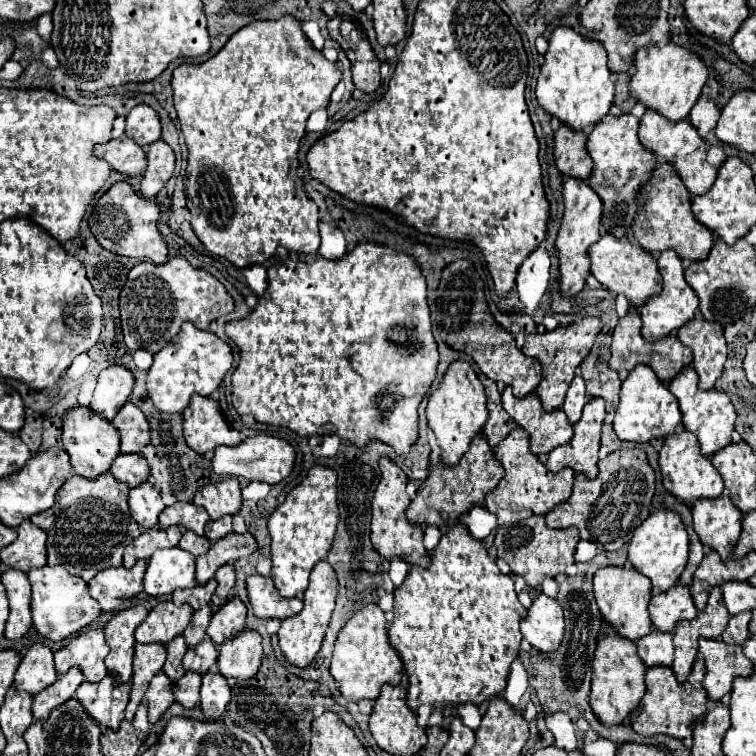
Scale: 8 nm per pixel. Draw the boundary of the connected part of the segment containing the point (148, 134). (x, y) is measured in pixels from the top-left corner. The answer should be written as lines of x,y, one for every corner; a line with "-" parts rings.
137,105
127,115
127,131
137,145
147,147
153,141
161,139
161,123
157,113
149,105

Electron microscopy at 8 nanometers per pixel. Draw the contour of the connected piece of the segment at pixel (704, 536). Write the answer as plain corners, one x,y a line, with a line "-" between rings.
717,497
713,501
693,503
693,529
699,541
721,555
721,561
731,557
741,533
743,513
731,505
729,497

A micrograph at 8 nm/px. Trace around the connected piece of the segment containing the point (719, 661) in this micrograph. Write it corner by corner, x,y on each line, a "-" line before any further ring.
703,639
699,653
705,659
707,673
703,687
711,701
721,701
729,695
735,677
749,677
753,673
753,665
749,665
749,659
737,645
727,645
719,639

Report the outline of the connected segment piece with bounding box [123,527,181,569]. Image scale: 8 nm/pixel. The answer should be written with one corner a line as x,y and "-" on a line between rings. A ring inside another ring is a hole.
173,527
173,529
165,529
165,531
159,531
159,529
149,529
149,531
143,531
131,545
129,549
125,549
125,555
123,555
123,567
133,567
139,559
147,561
157,549
169,549
169,547
177,547
181,539
181,529

